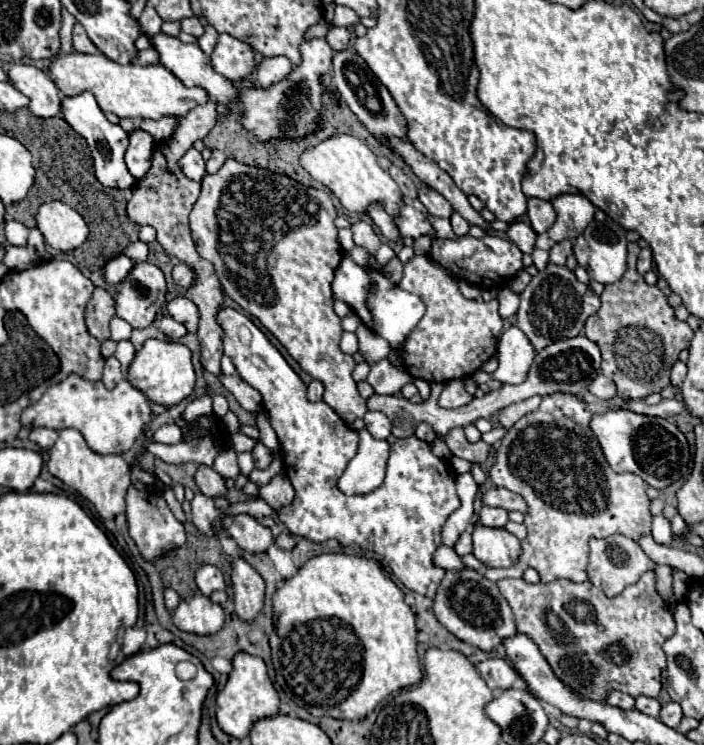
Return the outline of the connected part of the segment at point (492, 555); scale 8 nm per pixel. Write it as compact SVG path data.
M476 523L472 541L474 557L484 567L510 567L522 555L520 541L506 529L492 529Z

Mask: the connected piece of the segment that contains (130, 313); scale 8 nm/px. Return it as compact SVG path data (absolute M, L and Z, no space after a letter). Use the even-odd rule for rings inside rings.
M136 263L126 281L118 285L116 317L134 329L146 329L166 299L164 273L152 263Z

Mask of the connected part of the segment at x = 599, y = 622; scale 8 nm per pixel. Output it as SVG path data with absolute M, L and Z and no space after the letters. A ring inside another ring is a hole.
M646 571L646 573L640 577L640 581L638 581L636 585L628 585L628 587L626 587L618 597L614 597L614 599L604 597L604 593L602 593L600 589L596 589L590 581L586 581L586 583L572 583L572 581L562 579L562 581L548 583L548 585L544 585L544 583L530 585L530 583L526 583L524 579L500 579L500 581L498 581L498 589L500 589L502 597L508 601L510 609L514 611L514 617L516 617L516 623L518 623L518 633L528 635L528 637L538 645L540 653L546 657L546 661L548 661L550 667L554 669L556 677L562 679L568 687L576 689L582 697L596 699L596 701L604 701L610 689L618 689L618 691L620 691L620 689L626 687L626 685L628 685L628 691L622 691L622 693L628 693L628 695L632 695L632 697L638 697L638 695L658 697L658 693L660 693L662 669L666 667L666 655L664 655L664 651L662 651L662 643L674 633L674 619L672 619L672 613L670 613L668 605L662 601L662 597L660 597L660 595L656 593L656 589L654 589L654 573L652 573L652 571Z

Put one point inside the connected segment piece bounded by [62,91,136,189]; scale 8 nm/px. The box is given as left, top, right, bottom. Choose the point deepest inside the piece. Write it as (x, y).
(108, 142)

